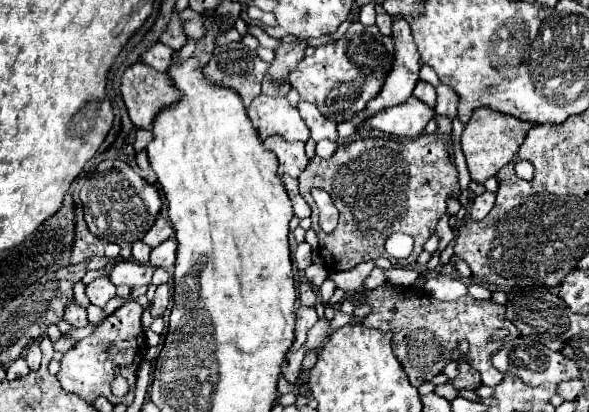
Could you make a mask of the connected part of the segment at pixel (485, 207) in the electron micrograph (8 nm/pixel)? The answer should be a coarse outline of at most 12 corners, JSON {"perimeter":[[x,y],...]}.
{"perimeter":[[495,192],[479,194],[471,218],[485,218],[495,206]]}

